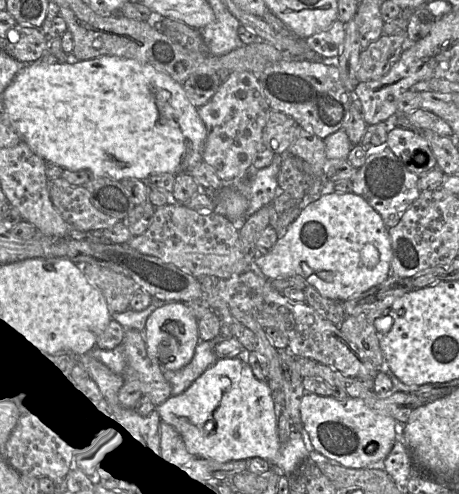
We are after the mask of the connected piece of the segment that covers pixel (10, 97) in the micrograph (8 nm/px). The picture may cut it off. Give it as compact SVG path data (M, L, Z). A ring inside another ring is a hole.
M100 56L88 60L79 60L74 64L45 63L37 61L21 67L13 81L5 89L3 103L9 122L28 147L44 159L71 171L87 171L91 176L108 177L121 182L125 179L146 181L150 176L161 174L179 175L188 173L202 160L202 151L206 141L206 127L196 108L187 98L182 84L169 76L156 71L153 67L135 60L118 56Z

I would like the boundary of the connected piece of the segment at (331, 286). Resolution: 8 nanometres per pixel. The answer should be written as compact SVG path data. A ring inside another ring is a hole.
M336 191L322 194L309 204L267 254L258 254L254 263L269 280L300 276L327 298L345 301L383 283L392 273L393 251L388 228L380 214L360 195Z

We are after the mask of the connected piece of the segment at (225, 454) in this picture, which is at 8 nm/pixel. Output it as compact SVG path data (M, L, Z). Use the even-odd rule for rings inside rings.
M239 357L217 359L183 393L171 396L161 405L155 406L155 410L161 421L181 435L191 457L203 457L217 462L261 457L274 466L280 477L293 476L299 466L309 459L309 451L299 431L292 430L285 442L279 440L270 388L266 381L257 379L249 364Z

